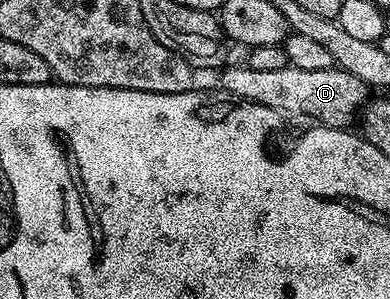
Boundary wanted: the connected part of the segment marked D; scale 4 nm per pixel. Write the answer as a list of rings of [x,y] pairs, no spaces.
[[[247,64],[223,68],[221,73],[223,94],[244,101],[255,101],[286,115],[307,113],[311,122],[328,125],[332,129],[347,128],[351,124],[349,121],[359,116],[368,100],[365,82],[337,67],[324,71],[300,71],[293,67],[280,71],[256,71]]]

